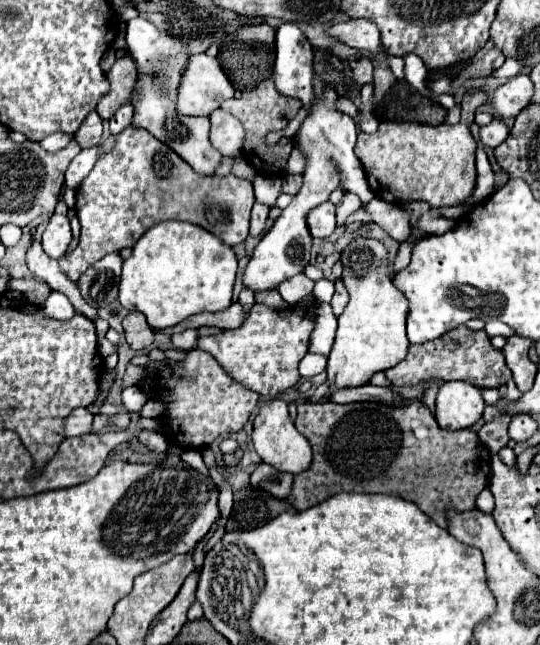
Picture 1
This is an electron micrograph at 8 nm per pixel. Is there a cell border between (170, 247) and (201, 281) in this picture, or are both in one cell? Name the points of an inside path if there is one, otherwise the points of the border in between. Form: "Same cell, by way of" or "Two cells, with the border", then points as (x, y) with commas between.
Same cell, by way of (181, 265)

